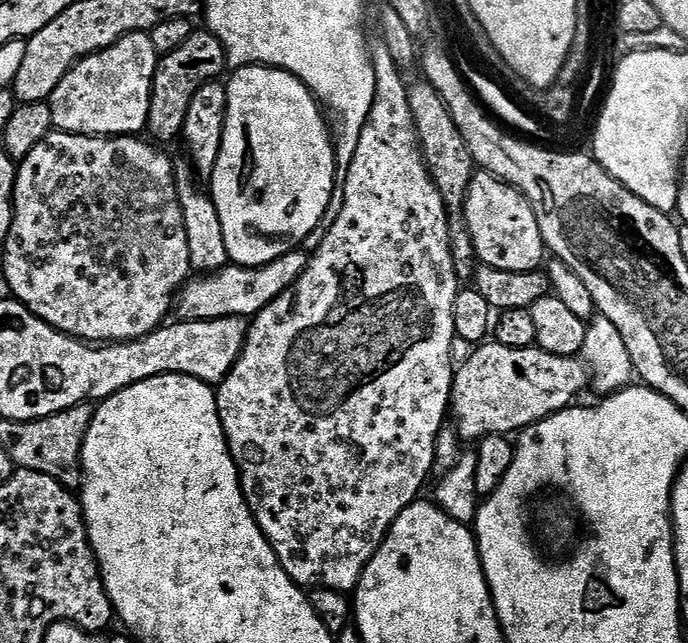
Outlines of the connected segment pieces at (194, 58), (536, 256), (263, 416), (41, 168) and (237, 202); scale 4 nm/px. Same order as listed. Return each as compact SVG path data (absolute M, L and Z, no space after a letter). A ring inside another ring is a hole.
M193 30L190 38L178 46L178 50L170 50L170 54L159 57L152 79L147 135L161 145L168 144L171 140L179 141L184 131L186 110L190 110L194 93L211 80L220 80L225 75L224 68L226 69L226 61L222 42L207 30Z
M477 171L476 175L469 179L468 195L464 197L463 225L470 234L476 259L480 264L488 264L498 270L535 272L541 267L540 259L546 256L544 239L538 230L538 218L534 214L531 202L518 189L511 188L506 182L488 172Z
M381 38L375 42L370 48L376 75L374 106L366 118L366 126L360 131L358 150L354 150L354 158L342 176L342 214L338 214L338 222L330 226L330 234L322 238L322 246L318 246L318 250L308 256L308 265L296 279L294 287L287 288L281 296L274 298L274 302L270 302L270 306L251 317L242 354L227 378L216 388L222 430L228 439L228 449L234 458L236 469L240 472L240 485L248 509L252 511L262 534L276 551L278 562L289 578L305 590L329 588L345 594L355 589L364 567L380 549L384 535L391 530L398 514L402 514L406 506L417 500L423 493L420 491L423 490L424 483L432 476L434 446L440 429L445 427L452 402L452 344L457 343L452 315L454 298L462 287L454 270L452 225L448 222L448 207L444 205L438 186L432 181L420 149L414 114L410 114L405 73L395 64L393 55L386 48L386 42Z
M54 130L50 134L46 134L46 138L42 138L42 142L38 142L38 146L34 146L34 150L30 150L30 154L26 154L24 160L19 161L16 170L16 185L12 191L12 225L10 226L10 234L6 238L6 242L2 246L4 252L4 280L8 283L8 288L13 297L24 304L38 318L42 318L42 322L46 322L50 327L56 329L57 332L64 332L67 336L74 336L78 340L85 342L99 342L105 344L122 344L127 340L140 340L144 336L149 336L157 328L161 327L169 319L170 313L173 311L174 305L178 299L178 293L190 279L192 272L192 263L190 262L190 246L186 242L186 222L182 222L182 206L180 199L176 193L176 179L174 178L174 160L168 157L166 153L159 152L161 150L155 143L149 142L147 139L135 136L79 136L73 132L62 132Z
M249 64L231 74L233 76L229 75L226 80L228 109L222 150L214 166L210 195L218 210L218 218L224 220L222 235L226 237L229 261L241 268L261 268L263 264L299 249L304 239L322 222L338 188L336 145L334 136L328 133L325 113L317 97L297 76L280 68L266 68L263 64ZM236 207L252 208L252 220L244 220L243 214L236 212Z

